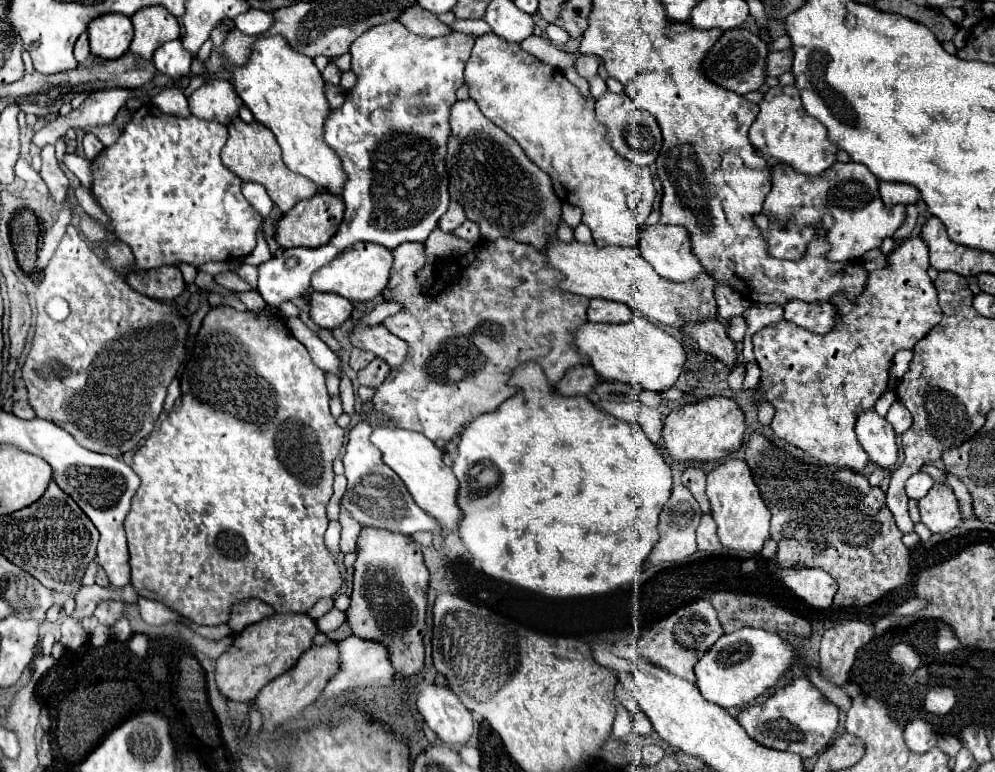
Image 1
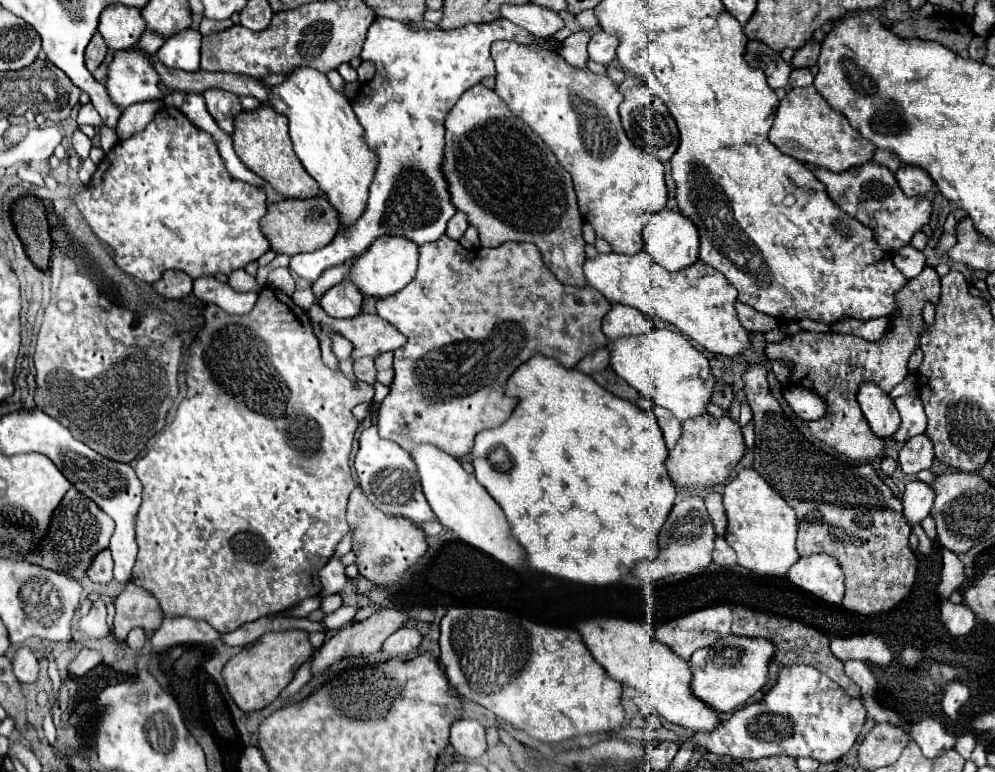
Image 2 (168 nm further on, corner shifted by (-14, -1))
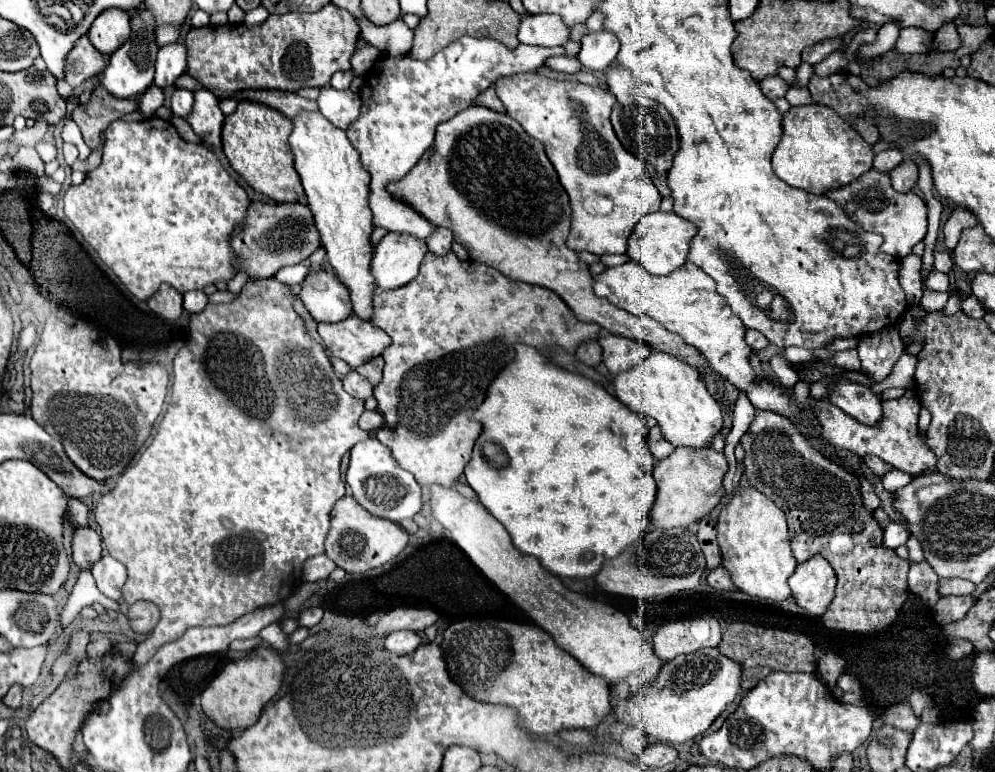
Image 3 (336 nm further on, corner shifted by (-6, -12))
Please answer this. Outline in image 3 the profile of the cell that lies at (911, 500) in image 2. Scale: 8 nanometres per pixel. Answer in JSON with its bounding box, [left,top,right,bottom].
[884,522,908,550]

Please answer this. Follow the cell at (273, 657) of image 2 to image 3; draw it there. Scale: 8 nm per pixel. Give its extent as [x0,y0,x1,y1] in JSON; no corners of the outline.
[202,648,284,730]

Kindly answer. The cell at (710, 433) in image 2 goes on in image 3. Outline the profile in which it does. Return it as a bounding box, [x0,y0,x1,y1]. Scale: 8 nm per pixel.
[652,448,728,528]

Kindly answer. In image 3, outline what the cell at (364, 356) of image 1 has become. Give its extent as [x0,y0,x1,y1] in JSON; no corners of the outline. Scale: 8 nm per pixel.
[342,370,372,400]

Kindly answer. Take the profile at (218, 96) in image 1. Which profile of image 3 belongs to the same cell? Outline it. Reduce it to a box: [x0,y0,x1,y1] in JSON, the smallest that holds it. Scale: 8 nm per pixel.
[186,88,224,148]

